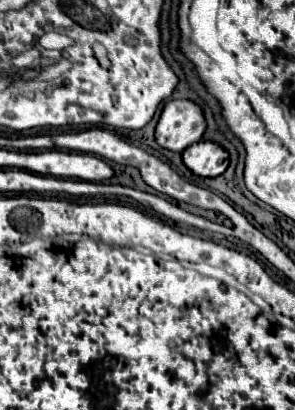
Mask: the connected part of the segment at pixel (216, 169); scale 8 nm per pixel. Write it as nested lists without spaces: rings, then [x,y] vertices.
[[[196,142],[182,152],[182,160],[202,178],[216,178],[228,168],[228,152],[214,142]]]

